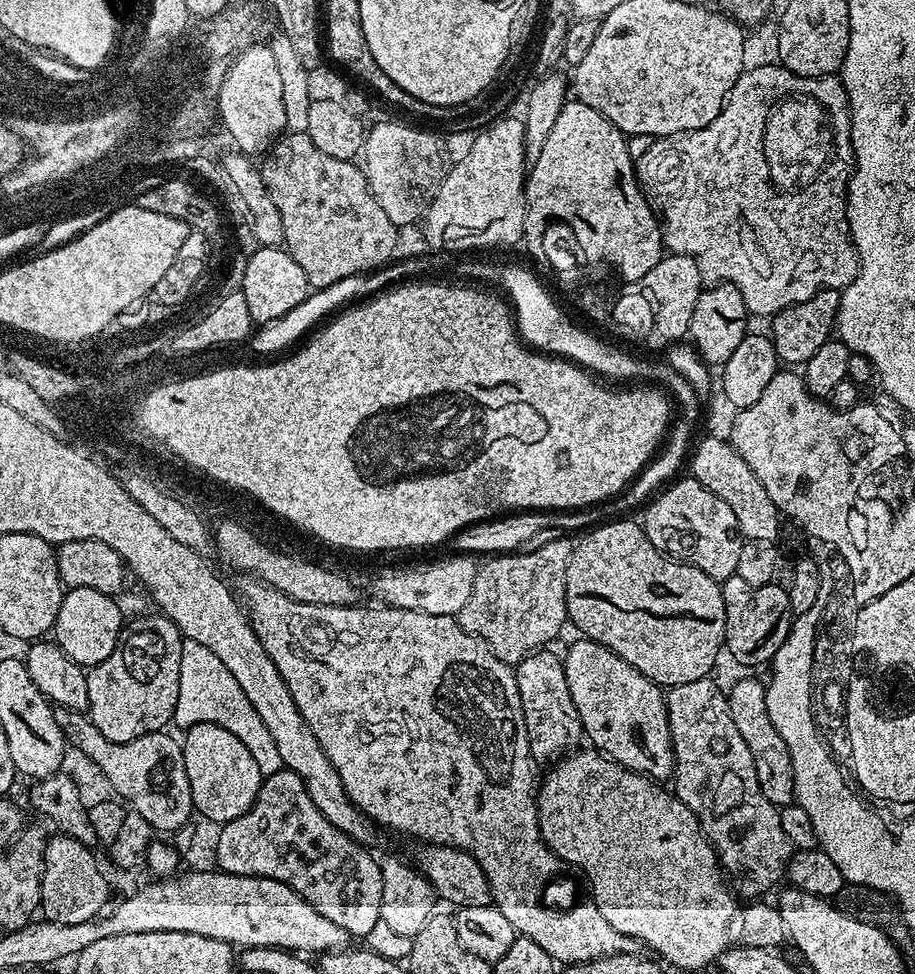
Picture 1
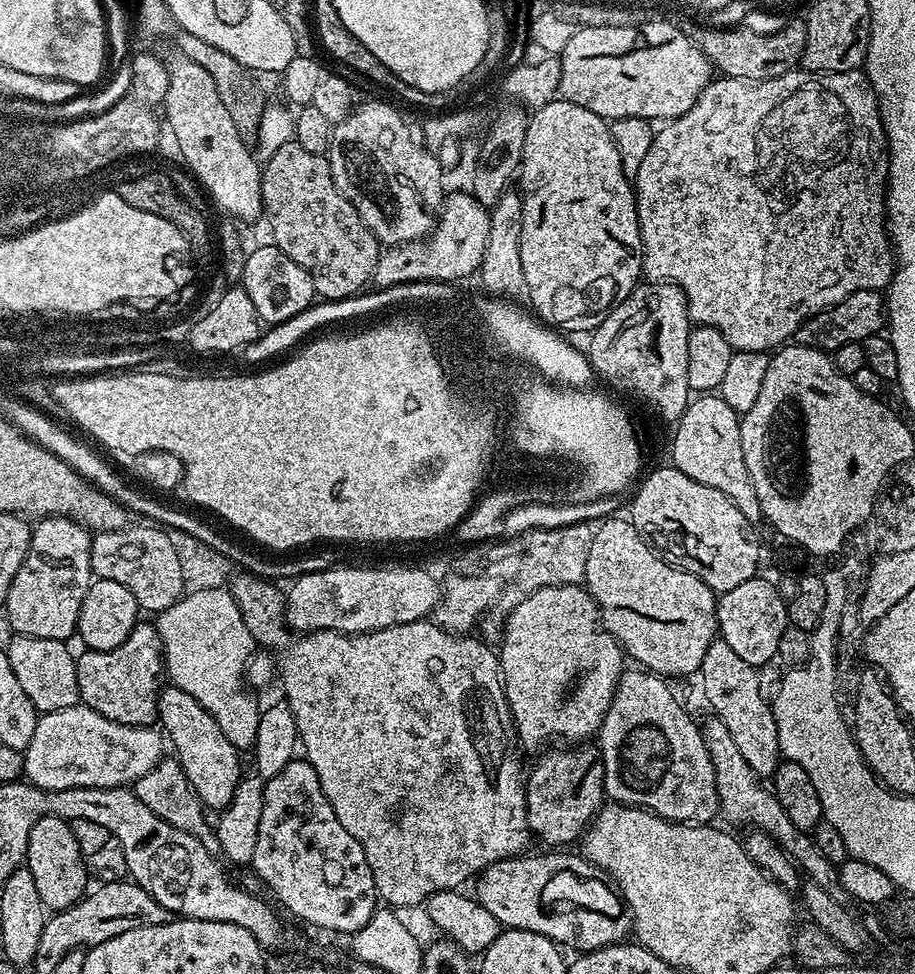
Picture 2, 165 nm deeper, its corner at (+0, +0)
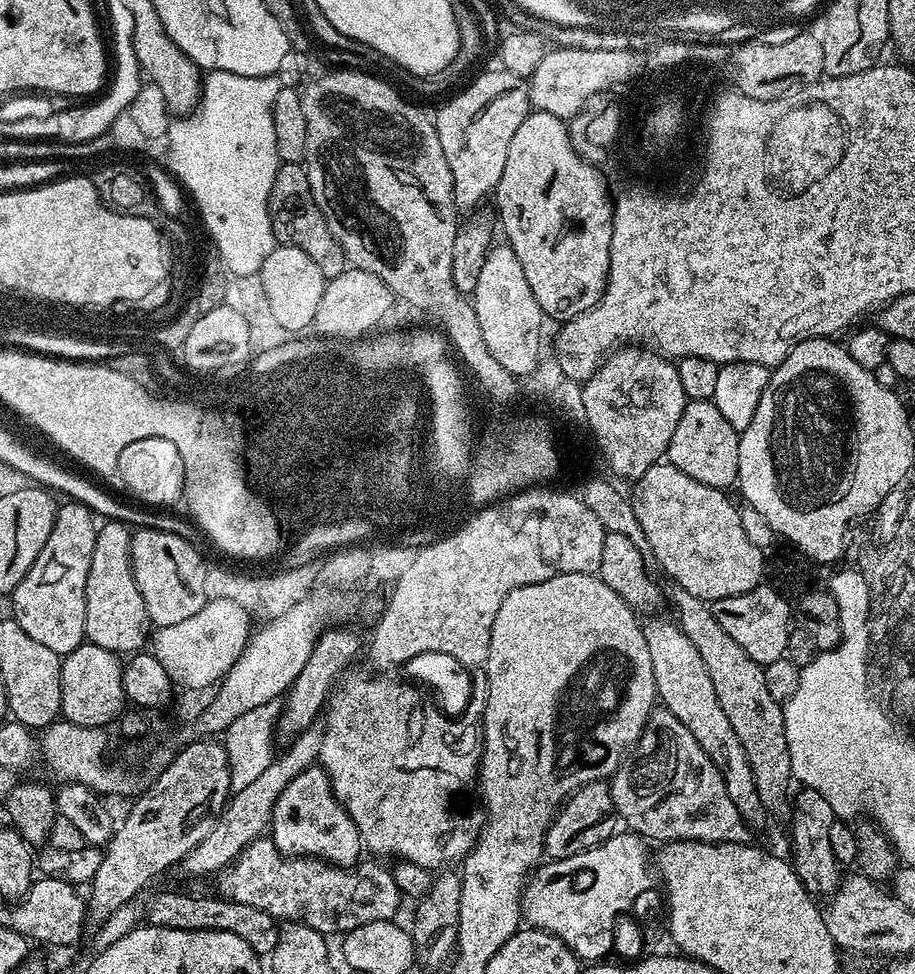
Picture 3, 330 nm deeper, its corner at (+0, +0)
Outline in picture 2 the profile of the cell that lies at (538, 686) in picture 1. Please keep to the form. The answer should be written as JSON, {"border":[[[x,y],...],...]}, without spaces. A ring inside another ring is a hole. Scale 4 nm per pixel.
{"border":[[[584,742],[573,752],[567,752],[567,747],[560,746],[557,752],[553,750],[545,751],[543,754],[535,757],[536,765],[530,768],[526,776],[526,787],[524,797],[526,798],[526,810],[528,811],[528,826],[533,837],[536,836],[546,843],[552,844],[548,846],[568,846],[564,844],[572,844],[581,839],[584,833],[588,831],[588,825],[592,819],[596,817],[596,813],[600,811],[606,800],[604,790],[604,763],[600,757],[599,747],[593,746],[591,743]]]}

